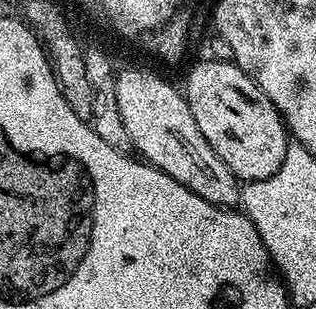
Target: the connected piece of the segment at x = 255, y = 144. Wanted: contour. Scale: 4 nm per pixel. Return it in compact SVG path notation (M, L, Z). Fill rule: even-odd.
M205 58L200 60L188 72L188 81L182 84L182 91L190 106L190 114L194 114L194 122L198 122L198 130L202 130L202 138L210 142L210 150L226 162L226 166L241 182L270 178L270 174L278 174L282 166L282 158L286 158L286 150L290 143L290 133L279 110L266 98L266 94L231 60Z

